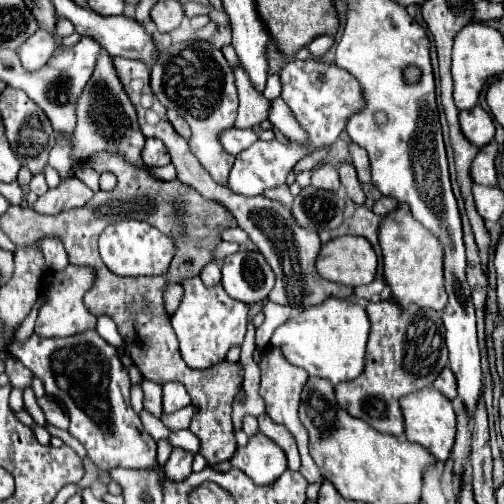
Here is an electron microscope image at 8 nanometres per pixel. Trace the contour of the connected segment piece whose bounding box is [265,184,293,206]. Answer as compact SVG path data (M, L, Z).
M283 184L283 186L279 186L275 192L271 192L271 190L267 190L265 192L265 196L269 196L269 198L273 198L273 200L279 200L279 202L283 202L285 206L289 206L291 202L293 202L293 196L291 196L291 192L289 192L289 186L287 184Z

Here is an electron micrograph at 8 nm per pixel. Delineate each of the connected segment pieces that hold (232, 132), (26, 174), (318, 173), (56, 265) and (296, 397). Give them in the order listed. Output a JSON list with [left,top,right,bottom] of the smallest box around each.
[[219,128,257,154],[17,166,32,206],[311,162,339,192],[41,238,69,270],[259,348,321,482]]

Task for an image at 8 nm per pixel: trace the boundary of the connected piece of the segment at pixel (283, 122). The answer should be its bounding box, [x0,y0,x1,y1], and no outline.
[269,98,307,148]

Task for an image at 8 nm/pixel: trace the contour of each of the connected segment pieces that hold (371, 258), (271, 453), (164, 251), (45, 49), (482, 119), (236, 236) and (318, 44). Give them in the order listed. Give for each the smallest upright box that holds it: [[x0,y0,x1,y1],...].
[[317,236,377,288],[231,432,287,484],[99,220,175,276],[17,30,55,70],[459,106,495,148],[221,228,249,244],[307,36,333,58]]

